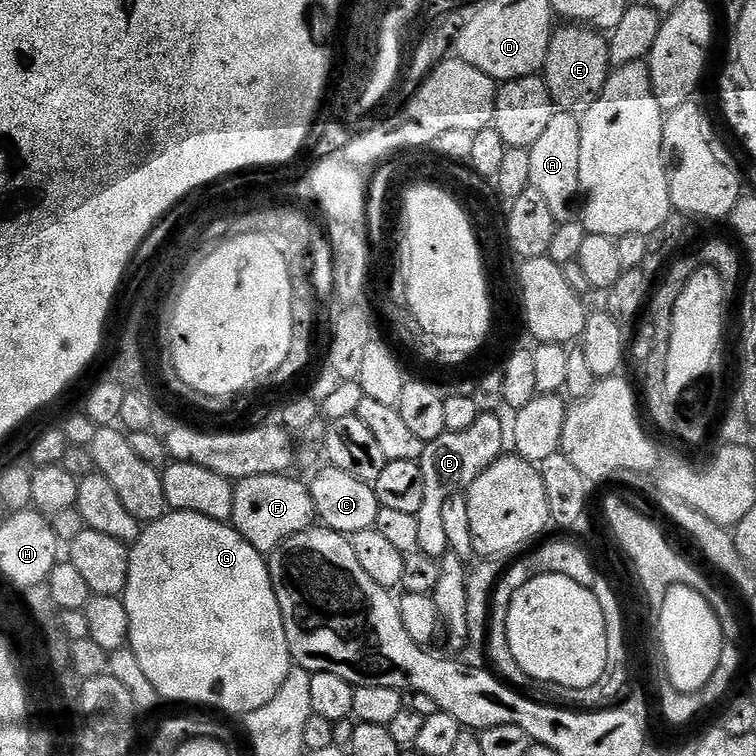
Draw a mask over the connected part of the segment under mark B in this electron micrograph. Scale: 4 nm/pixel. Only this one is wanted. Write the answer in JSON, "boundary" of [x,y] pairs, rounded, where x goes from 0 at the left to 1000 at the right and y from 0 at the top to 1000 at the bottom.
{"boundary":[[[631,549],[622,563],[604,571],[586,571],[579,579],[562,587],[554,608],[558,622],[561,656],[558,675],[553,675],[553,729],[583,742],[594,734],[590,701],[585,692],[585,669],[590,659],[618,652],[620,643],[656,610],[669,593],[669,561],[656,550]]]}

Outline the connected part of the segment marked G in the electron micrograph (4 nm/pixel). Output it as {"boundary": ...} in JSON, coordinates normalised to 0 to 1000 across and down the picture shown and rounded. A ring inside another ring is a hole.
{"boundary":[[[224,676],[214,687],[194,694],[185,705],[185,713],[173,721],[169,737],[169,769],[161,784],[167,802],[167,812],[172,817],[172,839],[169,851],[177,865],[183,865],[183,876],[204,902],[204,913],[218,927],[239,926],[243,931],[271,931],[275,937],[287,937],[291,942],[317,942],[327,944],[352,934],[362,918],[368,918],[373,902],[378,902],[378,892],[388,884],[384,854],[378,849],[378,828],[373,823],[373,807],[368,802],[368,791],[362,786],[362,775],[357,770],[357,754],[351,731],[344,730],[306,692],[272,685],[255,677]]]}

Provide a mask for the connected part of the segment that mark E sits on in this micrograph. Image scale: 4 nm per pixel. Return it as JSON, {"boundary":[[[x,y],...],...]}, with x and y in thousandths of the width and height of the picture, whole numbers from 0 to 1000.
{"boundary":[[[772,34],[741,36],[731,41],[717,99],[737,144],[766,156],[775,146],[780,146],[780,140],[786,140],[804,107],[804,54],[792,41]]]}

